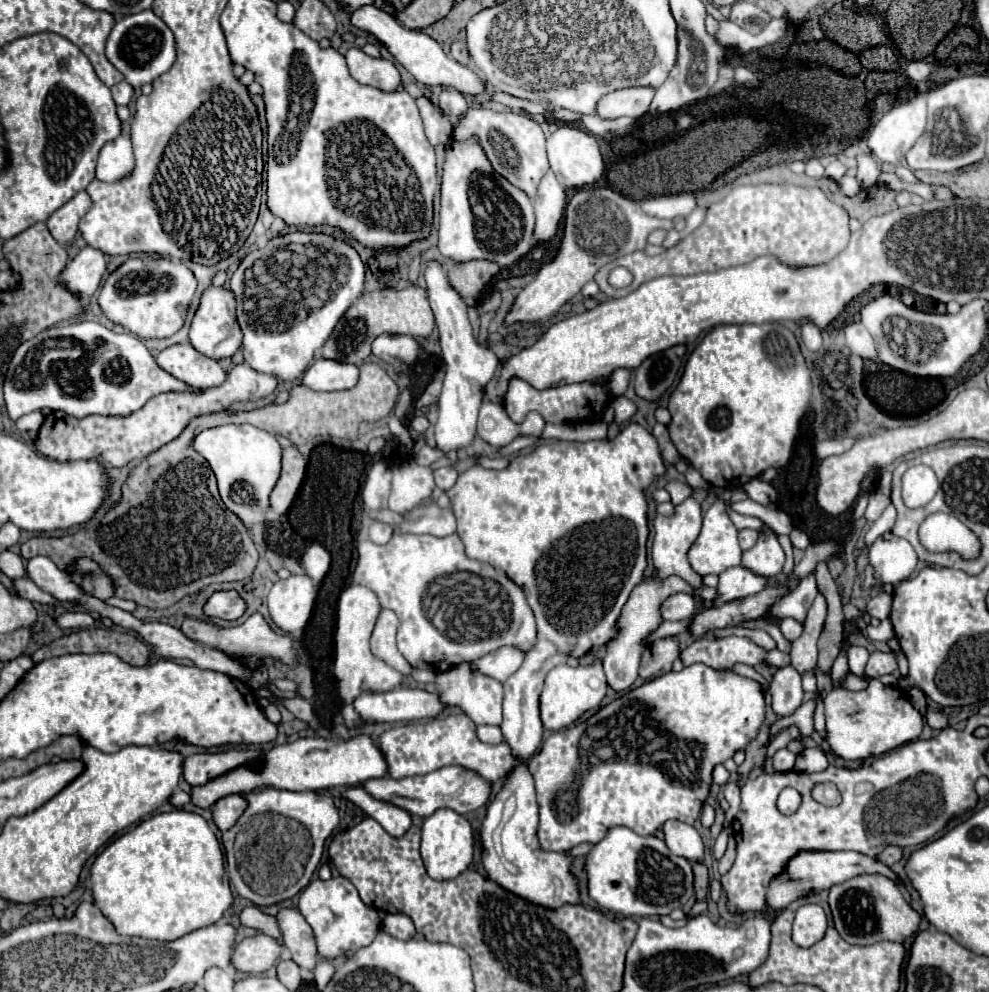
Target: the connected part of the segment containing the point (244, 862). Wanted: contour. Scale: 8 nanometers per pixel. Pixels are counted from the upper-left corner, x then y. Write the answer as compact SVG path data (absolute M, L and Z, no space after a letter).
M261 788L249 792L245 798L249 802L245 814L221 836L227 856L227 876L239 896L255 906L271 906L295 896L309 884L323 856L325 840L339 826L339 814L333 800L317 792Z

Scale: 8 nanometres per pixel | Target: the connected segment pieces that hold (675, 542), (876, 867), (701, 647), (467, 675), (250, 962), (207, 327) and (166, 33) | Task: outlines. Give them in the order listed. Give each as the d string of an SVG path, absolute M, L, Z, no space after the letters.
M687 498L683 504L675 506L675 514L673 516L661 516L657 514L657 518L653 520L655 526L655 540L653 540L653 566L657 570L659 578L669 578L669 574L685 578L685 582L689 582L689 586L703 586L703 578L689 566L687 560L687 552L689 546L693 546L693 542L697 540L697 534L701 532L701 506L695 498Z
M801 852L787 864L785 872L771 882L769 892L767 892L767 902L773 910L781 910L797 898L803 898L811 892L817 894L825 888L831 888L835 884L841 884L861 874L881 874L881 876L891 878L897 884L903 882L889 866L885 866L883 862L877 862L877 858L869 858L859 852Z
M739 636L699 638L691 646L681 650L683 666L701 662L713 670L731 670L735 664L757 666L767 662L765 658L771 658L771 664L789 664L789 654L781 650L765 652L749 638L739 638Z
M469 662L457 664L447 672L437 674L437 688L441 694L441 700L447 704L447 696L449 696L449 704L459 706L475 724L491 724L491 726L499 726L503 722L503 714L501 714L501 702L503 702L503 686L501 682L497 682L495 678L483 676L479 672L473 672L469 668Z
M257 934L253 938L245 938L241 944L235 946L231 964L243 974L263 974L273 966L281 952L283 948L273 938Z
M209 286L203 292L201 304L199 304L195 318L191 322L189 340L191 340L193 348L213 360L221 360L221 358L233 356L241 348L241 338L243 338L243 334L241 334L241 328L239 328L239 322L235 316L233 290L223 288L223 286Z
M143 10L139 14L129 14L121 18L113 26L107 38L105 52L109 62L125 76L125 80L133 88L141 88L143 84L151 84L173 66L177 58L177 44L169 26L165 26L165 22L161 22L161 18L153 14L153 10Z

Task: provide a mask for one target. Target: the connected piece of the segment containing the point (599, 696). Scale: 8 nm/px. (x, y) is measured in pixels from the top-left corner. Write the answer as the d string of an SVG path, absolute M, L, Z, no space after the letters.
M595 662L593 666L555 666L547 678L541 692L541 722L545 730L561 730L579 720L587 710L597 710L601 700L605 698L607 682L603 674L601 662Z

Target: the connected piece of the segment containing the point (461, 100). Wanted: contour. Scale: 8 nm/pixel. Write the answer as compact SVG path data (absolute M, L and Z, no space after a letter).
M443 88L439 94L439 106L441 106L441 110L445 110L451 116L451 122L457 124L461 114L465 114L465 110L469 108L469 102L463 94L457 94L457 90Z

